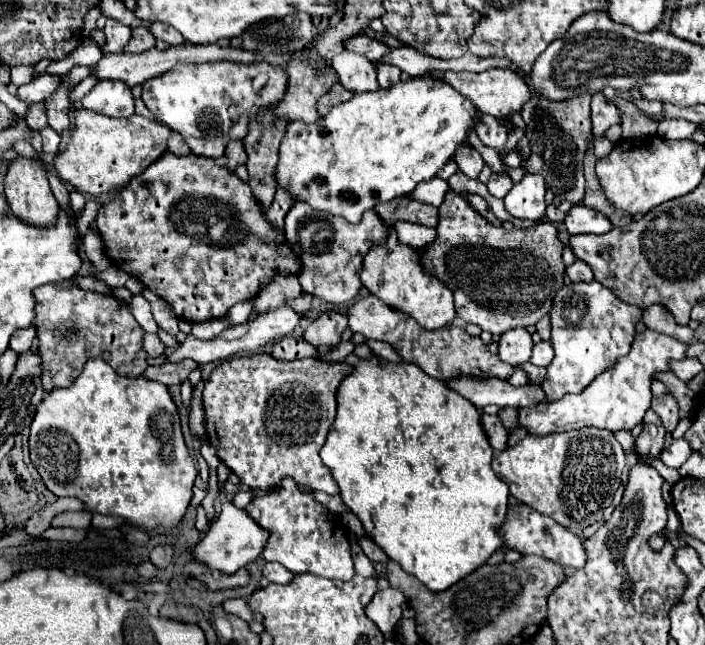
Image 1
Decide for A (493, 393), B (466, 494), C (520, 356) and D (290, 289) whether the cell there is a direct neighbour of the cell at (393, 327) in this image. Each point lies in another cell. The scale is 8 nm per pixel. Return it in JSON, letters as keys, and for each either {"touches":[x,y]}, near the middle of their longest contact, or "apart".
{"A":{"touches":[478,380]},"B":{"touches":[424,371]},"C":{"touches":[505,361]},"D":"apart"}

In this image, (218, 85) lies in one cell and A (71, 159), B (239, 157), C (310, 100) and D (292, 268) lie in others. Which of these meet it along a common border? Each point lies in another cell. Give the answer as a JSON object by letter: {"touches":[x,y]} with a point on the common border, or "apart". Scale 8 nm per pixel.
{"A":{"touches":[164,124]},"B":{"touches":[230,142]},"C":{"touches":[285,89]},"D":{"touches":[201,155]}}

